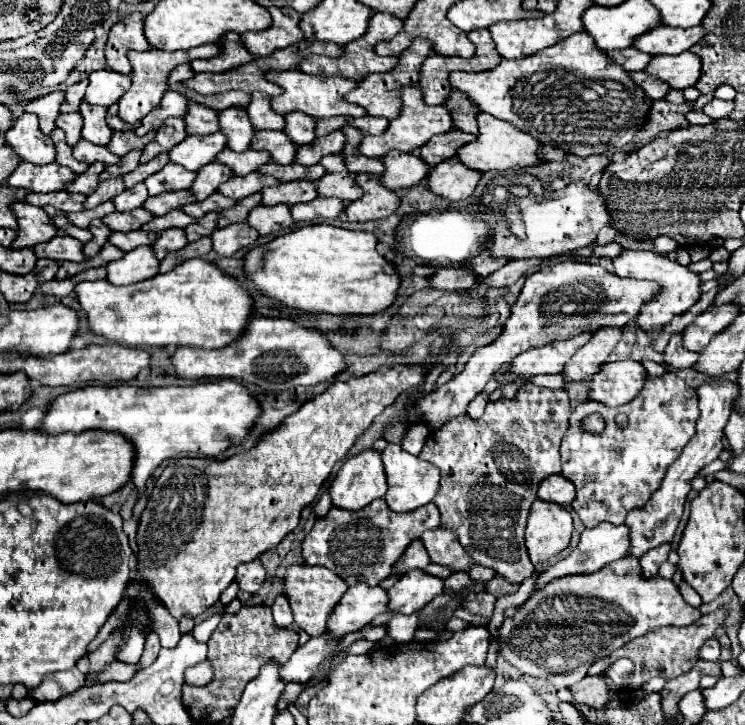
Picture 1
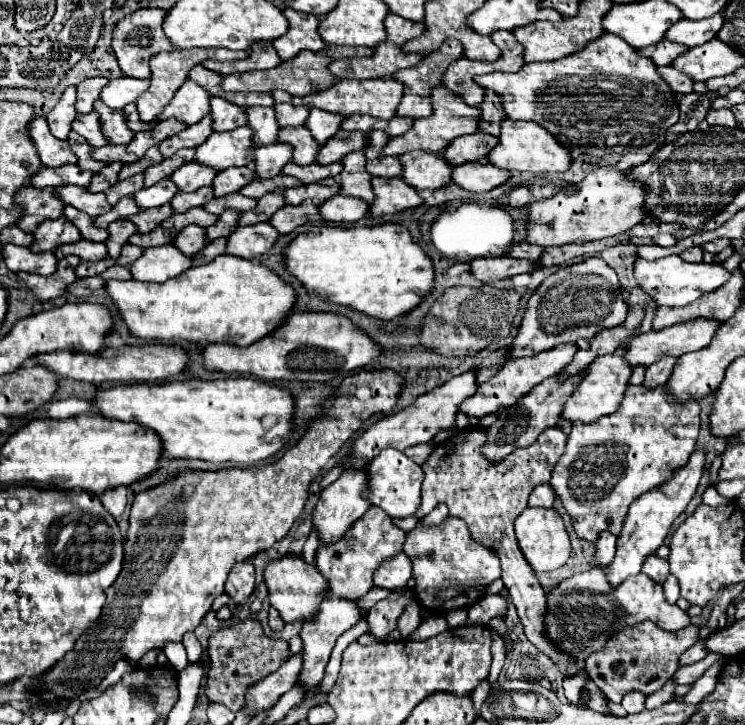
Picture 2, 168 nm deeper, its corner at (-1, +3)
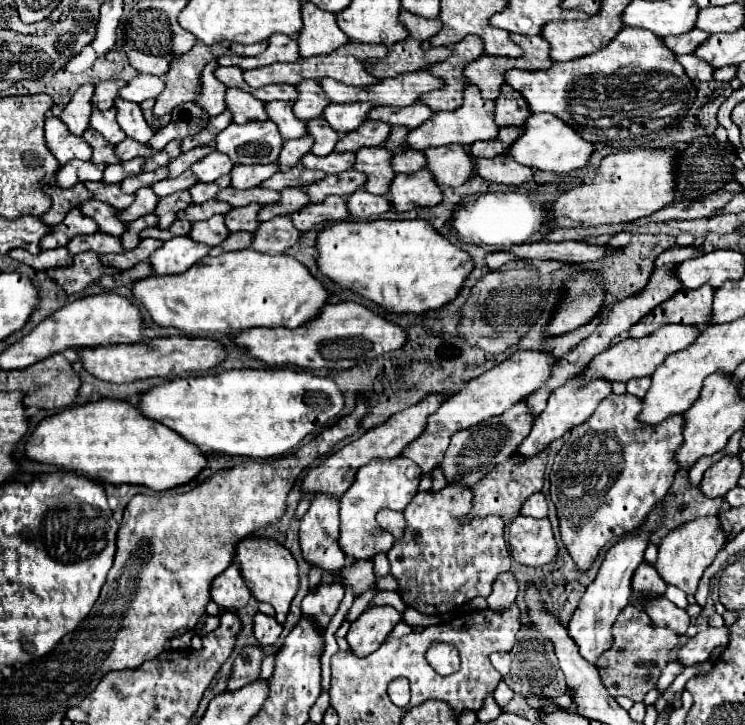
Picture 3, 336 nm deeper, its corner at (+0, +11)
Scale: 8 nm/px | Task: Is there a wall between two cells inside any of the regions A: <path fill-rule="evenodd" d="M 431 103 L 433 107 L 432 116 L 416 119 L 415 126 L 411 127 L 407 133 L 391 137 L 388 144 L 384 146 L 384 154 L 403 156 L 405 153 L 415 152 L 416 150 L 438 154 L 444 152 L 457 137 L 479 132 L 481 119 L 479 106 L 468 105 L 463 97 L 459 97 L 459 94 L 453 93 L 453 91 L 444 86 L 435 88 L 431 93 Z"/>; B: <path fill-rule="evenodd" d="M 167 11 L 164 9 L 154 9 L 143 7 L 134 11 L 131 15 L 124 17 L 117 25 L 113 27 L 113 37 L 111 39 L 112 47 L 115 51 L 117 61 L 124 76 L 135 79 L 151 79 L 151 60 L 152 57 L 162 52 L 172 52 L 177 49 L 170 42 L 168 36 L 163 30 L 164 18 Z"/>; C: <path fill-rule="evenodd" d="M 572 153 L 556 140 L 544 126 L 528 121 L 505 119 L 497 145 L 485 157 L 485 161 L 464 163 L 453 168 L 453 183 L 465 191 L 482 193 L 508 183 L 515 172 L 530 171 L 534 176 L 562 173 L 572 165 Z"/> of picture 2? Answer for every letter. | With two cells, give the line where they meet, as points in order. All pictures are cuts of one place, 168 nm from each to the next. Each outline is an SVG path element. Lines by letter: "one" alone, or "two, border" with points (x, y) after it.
A: one
B: one
C: two, border (485, 161), (491, 162), (500, 168), (506, 168), (513, 173)

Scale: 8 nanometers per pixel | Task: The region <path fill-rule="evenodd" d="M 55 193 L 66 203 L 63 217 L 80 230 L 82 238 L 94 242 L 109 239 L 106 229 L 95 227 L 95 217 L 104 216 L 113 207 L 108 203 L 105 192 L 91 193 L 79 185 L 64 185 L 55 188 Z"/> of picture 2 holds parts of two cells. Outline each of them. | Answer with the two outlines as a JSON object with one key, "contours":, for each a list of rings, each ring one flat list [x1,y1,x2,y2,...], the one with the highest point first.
{"contours":[[[79,185,60,186,55,188,55,193,66,205,72,205,93,218,104,216,104,213,112,210,113,207,108,203,105,192,91,193,88,188,79,187]],[[65,205,63,217,72,222,80,230,82,238,88,241,105,242,109,239,106,229,95,227,95,218,89,217,87,213,75,209,72,205]]]}

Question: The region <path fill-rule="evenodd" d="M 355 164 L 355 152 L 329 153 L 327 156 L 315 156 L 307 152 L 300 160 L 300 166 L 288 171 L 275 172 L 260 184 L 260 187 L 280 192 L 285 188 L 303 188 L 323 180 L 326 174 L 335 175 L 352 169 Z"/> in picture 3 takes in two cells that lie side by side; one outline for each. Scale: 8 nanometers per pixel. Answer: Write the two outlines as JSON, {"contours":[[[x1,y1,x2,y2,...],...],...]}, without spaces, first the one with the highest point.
{"contours":[[[307,152,300,160,300,166,302,167,332,175,352,169,353,164,355,164,355,152,332,152,323,157]],[[295,166,288,171,275,172,274,176,269,177,260,184,260,187,272,189,280,192,285,188,303,188,323,180,326,173,318,170,310,170,306,167]]]}

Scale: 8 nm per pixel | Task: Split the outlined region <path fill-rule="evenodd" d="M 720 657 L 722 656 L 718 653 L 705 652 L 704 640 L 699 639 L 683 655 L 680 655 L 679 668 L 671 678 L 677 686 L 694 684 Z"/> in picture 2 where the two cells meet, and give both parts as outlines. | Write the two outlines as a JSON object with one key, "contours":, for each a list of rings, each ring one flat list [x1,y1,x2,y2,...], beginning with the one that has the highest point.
{"contours":[[[699,639,696,643,692,644,692,647,679,657,679,667,684,667,684,665,692,665,700,659,706,657,707,652,704,650,704,640]],[[707,653,704,659,692,664,679,667,673,675,672,680,678,685,694,684,694,682,701,677,717,660,722,657,718,653]]]}

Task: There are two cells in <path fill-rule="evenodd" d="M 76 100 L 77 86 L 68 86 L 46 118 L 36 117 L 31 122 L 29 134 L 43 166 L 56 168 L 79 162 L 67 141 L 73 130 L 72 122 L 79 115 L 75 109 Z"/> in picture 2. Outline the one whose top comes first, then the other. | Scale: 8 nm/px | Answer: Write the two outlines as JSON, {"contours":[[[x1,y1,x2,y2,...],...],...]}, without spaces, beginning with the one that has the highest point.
{"contours":[[[68,86,57,105,47,114,50,132,61,140,67,140,71,133,72,122,76,119,78,112,75,109,77,100,77,86]],[[36,117,29,126,29,134,43,166,56,168,79,162,79,157,72,152,70,143,67,140,58,139,50,132,45,118]]]}

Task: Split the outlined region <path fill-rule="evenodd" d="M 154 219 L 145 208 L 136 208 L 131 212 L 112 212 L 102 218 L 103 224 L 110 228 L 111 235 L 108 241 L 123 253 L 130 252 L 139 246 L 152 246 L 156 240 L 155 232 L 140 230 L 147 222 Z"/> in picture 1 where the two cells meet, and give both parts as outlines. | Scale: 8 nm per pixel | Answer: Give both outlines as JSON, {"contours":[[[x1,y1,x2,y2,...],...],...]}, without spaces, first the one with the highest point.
{"contours":[[[140,207,131,212,112,212,104,216,102,221,112,231,129,232,140,229,151,219,154,219,154,215]],[[140,229,129,232,111,231,111,235,108,236,108,241,125,253,139,246,152,246,157,235,155,232,143,232]]]}

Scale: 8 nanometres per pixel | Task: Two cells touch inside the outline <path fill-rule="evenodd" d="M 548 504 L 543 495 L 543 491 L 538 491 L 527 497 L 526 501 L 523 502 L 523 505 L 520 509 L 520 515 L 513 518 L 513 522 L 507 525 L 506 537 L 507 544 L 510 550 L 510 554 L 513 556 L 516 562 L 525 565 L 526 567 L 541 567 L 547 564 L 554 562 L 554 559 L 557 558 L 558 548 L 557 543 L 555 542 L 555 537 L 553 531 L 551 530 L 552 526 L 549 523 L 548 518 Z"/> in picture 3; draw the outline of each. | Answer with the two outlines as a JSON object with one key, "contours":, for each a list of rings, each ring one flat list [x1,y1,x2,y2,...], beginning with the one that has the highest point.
{"contours":[[[538,491,527,497,526,501,520,509,520,515,535,517,535,518,548,518,548,504,543,495,543,491]],[[517,515,513,522,507,525,506,537,510,554,516,562,526,567,541,567,554,562,557,558,558,548,549,518,535,518]]]}

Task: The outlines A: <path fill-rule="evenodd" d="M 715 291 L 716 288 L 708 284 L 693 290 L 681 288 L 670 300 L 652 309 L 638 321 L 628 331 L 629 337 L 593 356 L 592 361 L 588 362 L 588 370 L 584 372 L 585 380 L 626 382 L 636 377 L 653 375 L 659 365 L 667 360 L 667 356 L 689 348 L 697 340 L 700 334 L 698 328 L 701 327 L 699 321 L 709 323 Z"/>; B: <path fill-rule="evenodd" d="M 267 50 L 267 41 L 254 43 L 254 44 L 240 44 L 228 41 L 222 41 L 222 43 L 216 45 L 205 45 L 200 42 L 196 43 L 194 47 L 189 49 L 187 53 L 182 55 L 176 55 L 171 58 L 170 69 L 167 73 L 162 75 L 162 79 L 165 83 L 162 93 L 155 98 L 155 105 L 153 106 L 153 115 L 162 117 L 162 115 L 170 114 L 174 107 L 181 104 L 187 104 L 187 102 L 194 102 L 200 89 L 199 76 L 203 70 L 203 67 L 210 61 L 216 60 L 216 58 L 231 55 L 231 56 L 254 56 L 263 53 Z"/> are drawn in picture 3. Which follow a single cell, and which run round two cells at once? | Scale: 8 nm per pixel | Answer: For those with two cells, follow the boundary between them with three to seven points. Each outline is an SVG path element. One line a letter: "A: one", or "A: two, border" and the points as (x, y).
A: two, border (697, 328), (692, 324), (668, 323), (654, 330), (649, 335), (629, 336)
B: one

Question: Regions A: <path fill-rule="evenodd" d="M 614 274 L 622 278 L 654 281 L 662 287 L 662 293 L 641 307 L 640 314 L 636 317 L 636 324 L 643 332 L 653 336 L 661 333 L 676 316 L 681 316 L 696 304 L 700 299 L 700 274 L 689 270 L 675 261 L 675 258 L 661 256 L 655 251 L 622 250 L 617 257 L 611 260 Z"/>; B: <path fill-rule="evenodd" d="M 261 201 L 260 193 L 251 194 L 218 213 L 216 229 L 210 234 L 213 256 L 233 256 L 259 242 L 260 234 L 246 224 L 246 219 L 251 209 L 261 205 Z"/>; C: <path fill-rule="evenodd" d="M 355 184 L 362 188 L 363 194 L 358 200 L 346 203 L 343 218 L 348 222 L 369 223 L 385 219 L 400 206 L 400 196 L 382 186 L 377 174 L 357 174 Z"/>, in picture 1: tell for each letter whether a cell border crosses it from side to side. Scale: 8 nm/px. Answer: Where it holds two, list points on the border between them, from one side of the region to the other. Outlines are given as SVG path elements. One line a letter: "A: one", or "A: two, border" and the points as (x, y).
A: one
B: two, border (245, 223), (228, 223), (223, 227), (216, 228)
C: one

